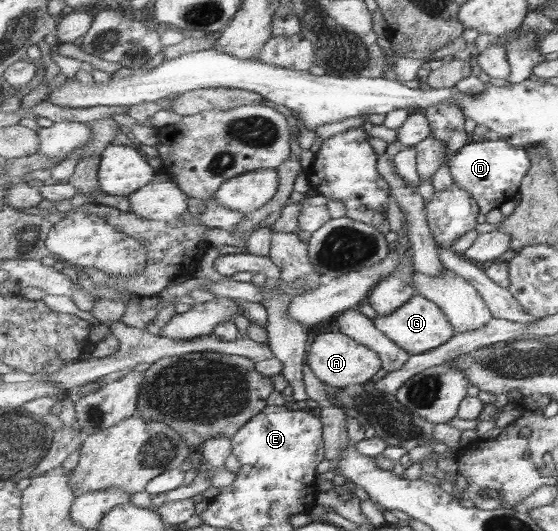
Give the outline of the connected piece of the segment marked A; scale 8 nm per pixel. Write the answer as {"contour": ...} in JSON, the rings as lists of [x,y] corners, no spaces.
{"contour":[[[339,331],[323,333],[315,337],[308,349],[306,359],[317,377],[332,387],[347,387],[371,382],[375,373],[382,367],[382,358],[377,351]]]}

